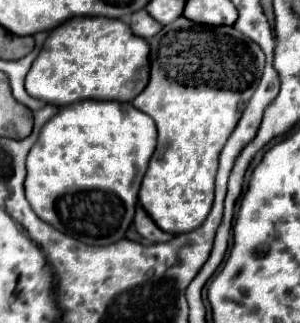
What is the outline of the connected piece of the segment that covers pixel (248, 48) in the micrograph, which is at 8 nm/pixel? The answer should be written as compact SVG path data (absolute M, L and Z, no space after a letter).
M185 17L165 25L159 35L151 41L151 81L141 95L133 99L133 105L147 113L159 131L157 149L149 161L149 169L143 177L139 203L151 215L159 229L179 235L197 229L209 215L213 205L213 183L217 173L219 153L233 133L243 113L243 103L259 85L265 55L257 43L243 37L235 27L229 25L199 25Z

